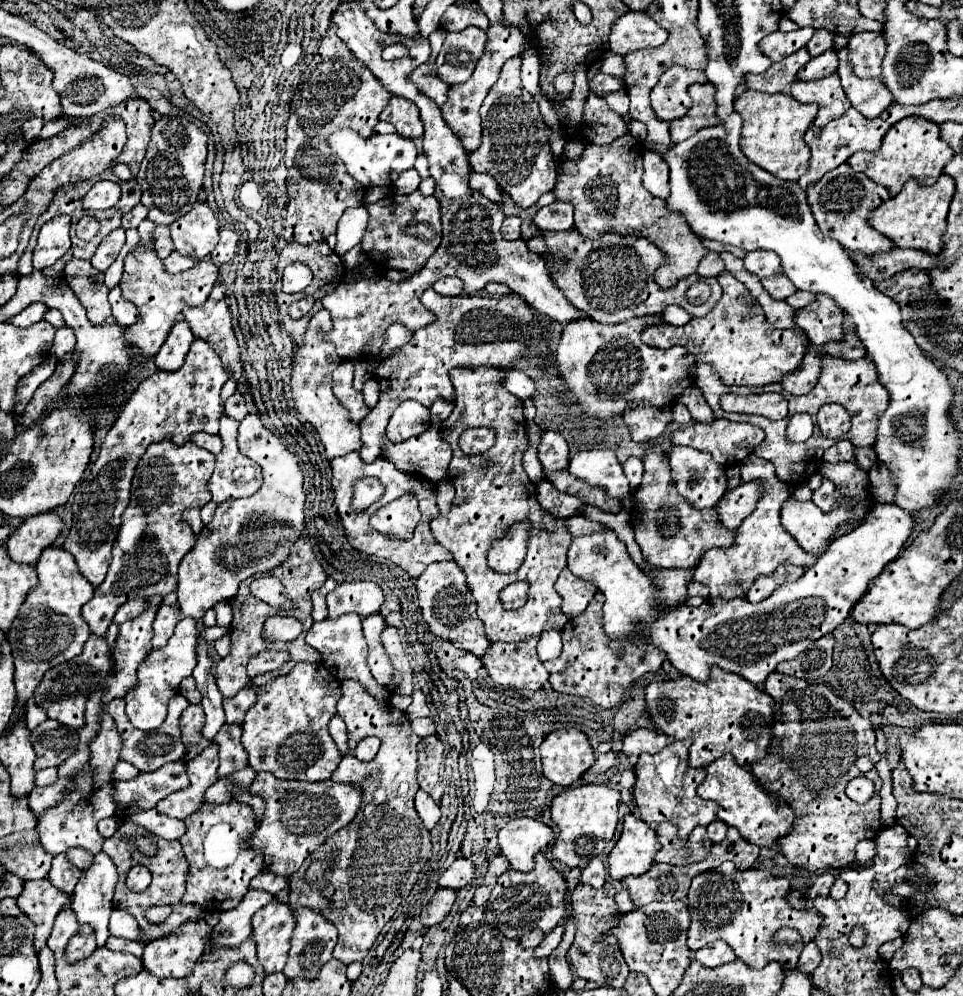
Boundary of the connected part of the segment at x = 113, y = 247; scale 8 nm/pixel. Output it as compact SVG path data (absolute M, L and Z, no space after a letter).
M123 228L107 234L107 236L101 240L97 252L93 254L91 264L93 264L97 270L105 272L105 270L117 260L117 254L119 254L119 250L123 248L123 244L125 244L125 230L123 230Z

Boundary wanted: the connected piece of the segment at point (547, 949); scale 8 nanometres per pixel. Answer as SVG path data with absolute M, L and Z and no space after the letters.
M559 924L557 928L553 928L553 930L545 936L545 940L537 946L535 954L537 954L539 958L549 956L549 954L559 946L559 942L561 942L561 938L563 938L563 932L565 932L565 926L563 926L563 924Z

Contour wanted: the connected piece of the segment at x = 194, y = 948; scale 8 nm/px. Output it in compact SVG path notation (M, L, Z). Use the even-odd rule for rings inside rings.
M203 916L195 920L187 920L187 924L181 924L181 928L177 928L171 936L155 940L145 946L145 952L141 956L143 968L157 977L185 978L187 974L193 972L193 966L197 958L203 954L203 948L209 942L209 936L211 936L211 928L207 926Z

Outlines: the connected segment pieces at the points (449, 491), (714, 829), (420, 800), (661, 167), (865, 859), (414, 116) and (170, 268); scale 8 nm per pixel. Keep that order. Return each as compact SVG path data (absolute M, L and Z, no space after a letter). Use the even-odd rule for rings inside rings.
M449 480L439 482L439 486L437 486L437 506L439 506L441 514L445 514L451 508L453 494L455 494L455 488L453 488L453 484Z
M713 820L709 826L707 826L707 834L709 834L709 840L711 842L721 842L727 834L727 826L721 822L721 820Z
M419 790L417 796L415 796L415 808L417 808L417 812L419 812L427 830L431 830L441 818L441 810L439 810L437 802L423 790Z
M647 150L643 156L643 186L657 198L667 198L669 196L669 166L667 162L657 154Z
M861 840L857 844L857 860L855 860L855 864L859 864L859 866L869 864L873 860L873 856L875 856L875 844L873 844L873 840Z
M393 96L379 118L395 124L397 134L401 134L405 138L423 136L423 124L421 124L421 118L419 118L419 110L409 100Z
M173 252L173 254L170 254L163 260L167 272L181 272L181 270L187 270L187 268L191 268L193 264L198 262L199 260L191 260L189 256L181 256L179 252Z

